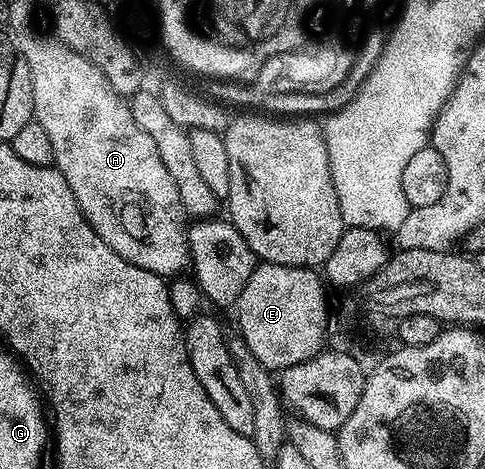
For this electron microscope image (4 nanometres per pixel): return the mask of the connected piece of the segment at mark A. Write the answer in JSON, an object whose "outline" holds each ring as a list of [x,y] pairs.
{"outline":[[[26,32],[22,37],[17,37],[16,43],[22,49],[22,53],[30,67],[30,77],[33,84],[34,120],[40,126],[44,126],[44,131],[48,133],[48,138],[52,141],[53,167],[57,168],[60,174],[64,174],[64,178],[68,182],[68,186],[72,190],[84,218],[92,226],[92,230],[96,230],[96,234],[100,238],[104,238],[104,242],[108,242],[108,246],[112,246],[112,250],[116,250],[116,254],[120,254],[120,258],[124,258],[128,262],[132,262],[136,266],[140,266],[144,270],[163,278],[181,277],[185,273],[182,271],[187,271],[190,263],[188,217],[182,210],[180,193],[176,190],[176,182],[172,182],[172,174],[168,174],[168,169],[165,168],[164,161],[162,161],[160,153],[156,150],[156,142],[152,142],[152,138],[148,138],[148,134],[144,134],[144,130],[140,130],[140,126],[136,126],[136,118],[132,118],[132,110],[127,97],[120,95],[110,85],[106,75],[88,57],[82,56],[53,35],[41,36],[38,32]]]}

